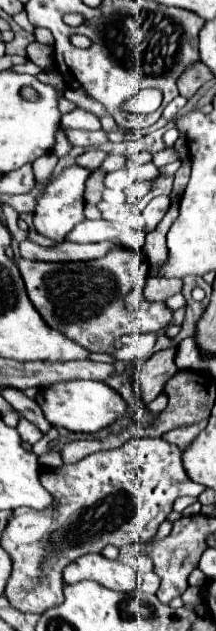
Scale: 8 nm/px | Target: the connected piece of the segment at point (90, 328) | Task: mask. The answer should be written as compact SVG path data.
M114 249L106 257L94 259L94 261L86 261L86 263L40 263L40 261L26 261L26 259L18 259L16 263L18 263L22 279L26 283L28 297L30 297L32 305L36 307L36 311L46 321L46 325L50 325L52 329L64 333L66 337L70 337L74 343L82 345L84 349L106 353L110 349L112 341L116 341L118 337L122 337L126 333L152 333L152 331L160 331L172 319L172 311L166 309L164 303L144 301L138 311L134 311L134 313L126 311L124 297L134 287L144 285L146 277L148 277L148 263L146 263L146 259L140 253L132 251L132 249Z

